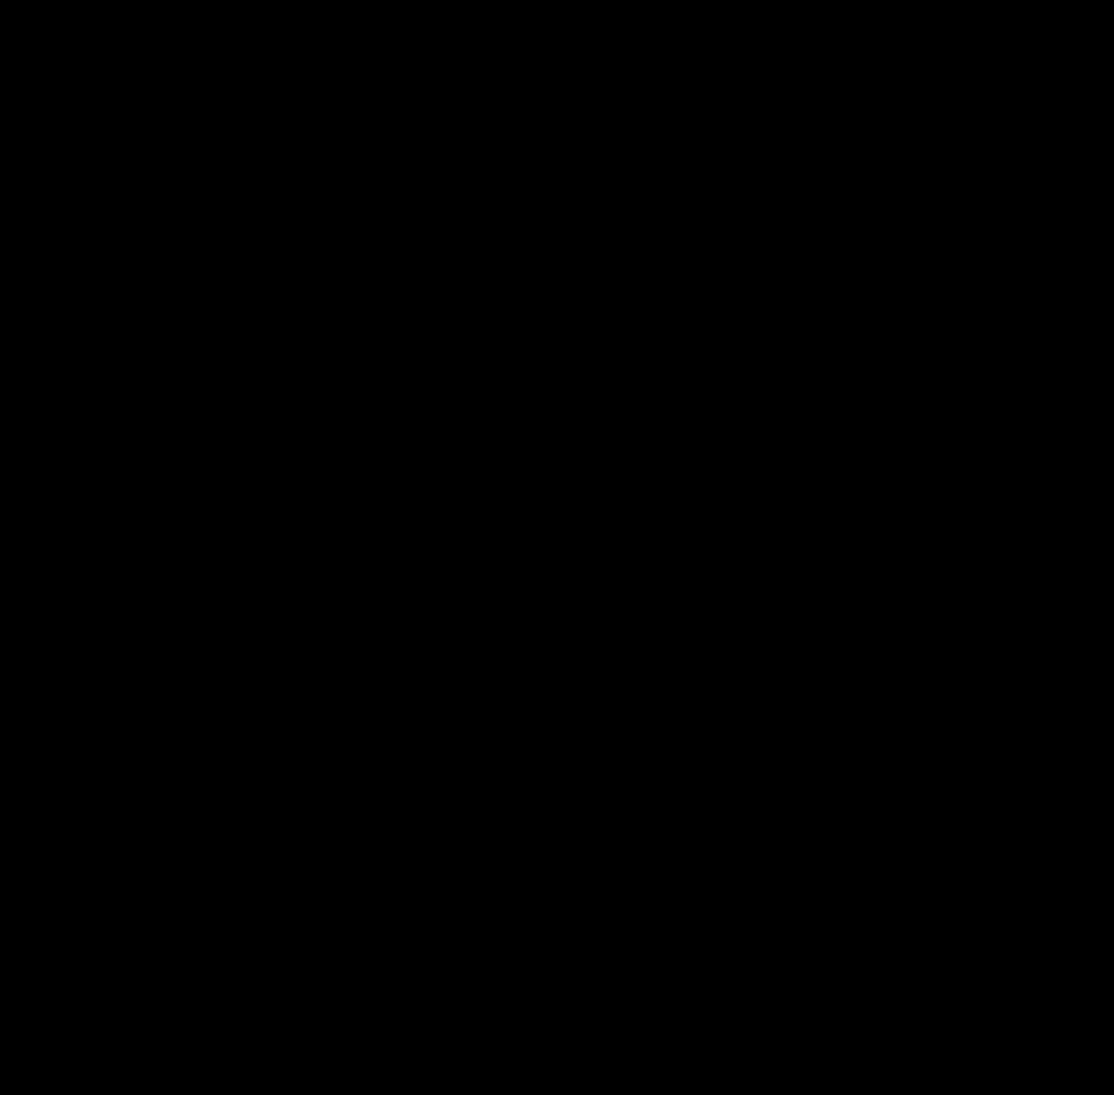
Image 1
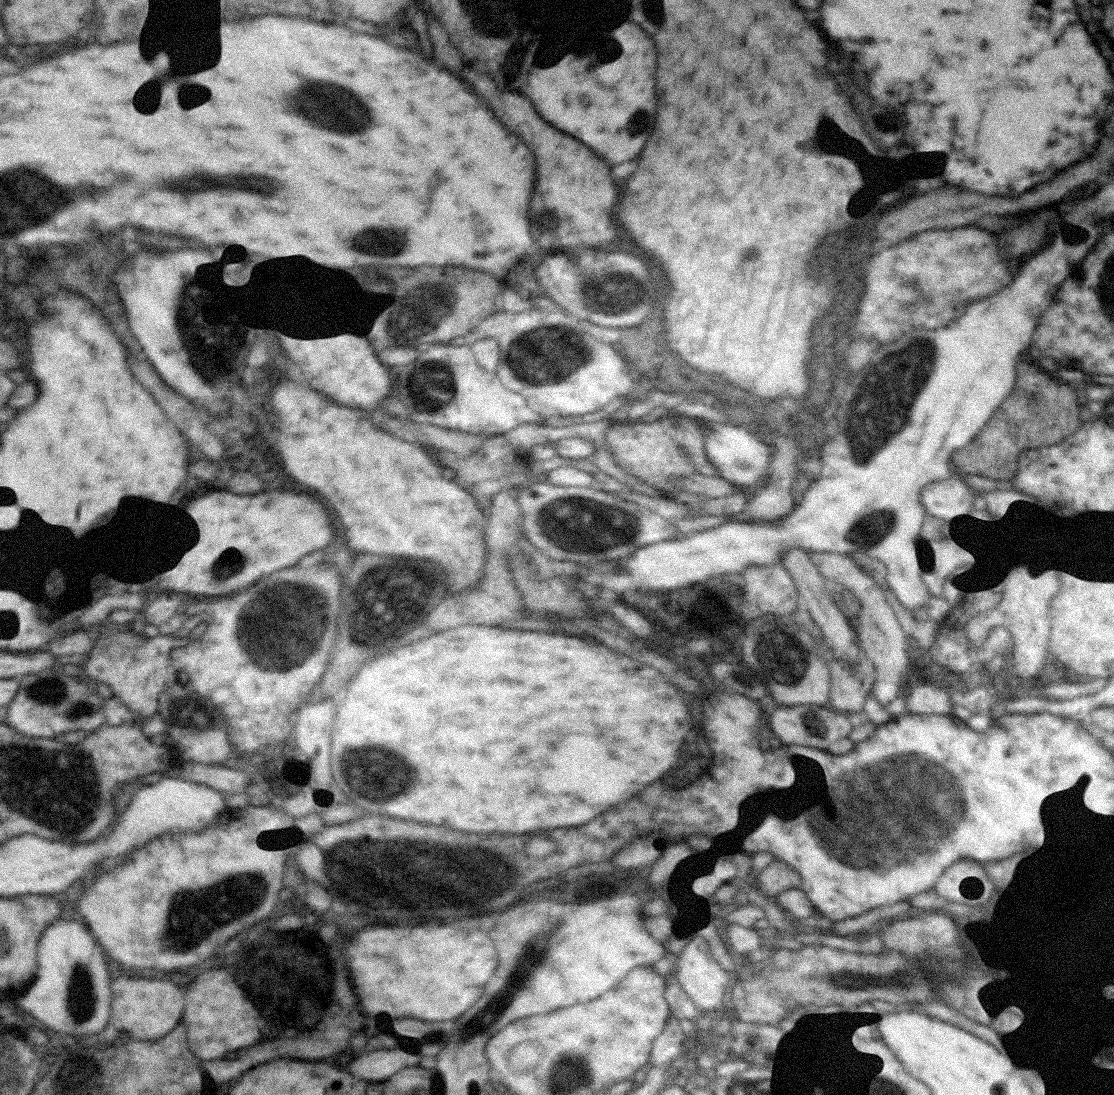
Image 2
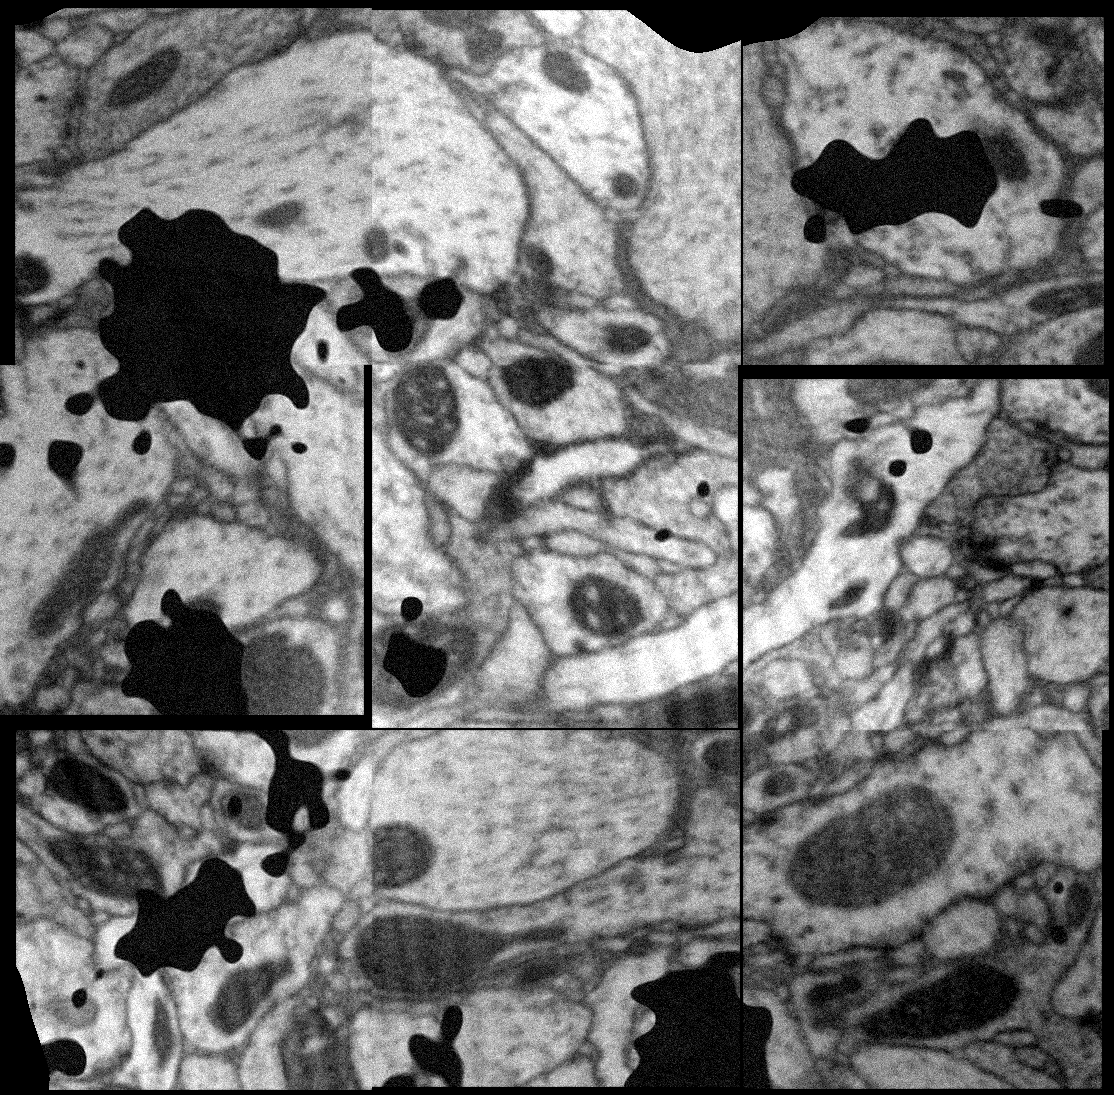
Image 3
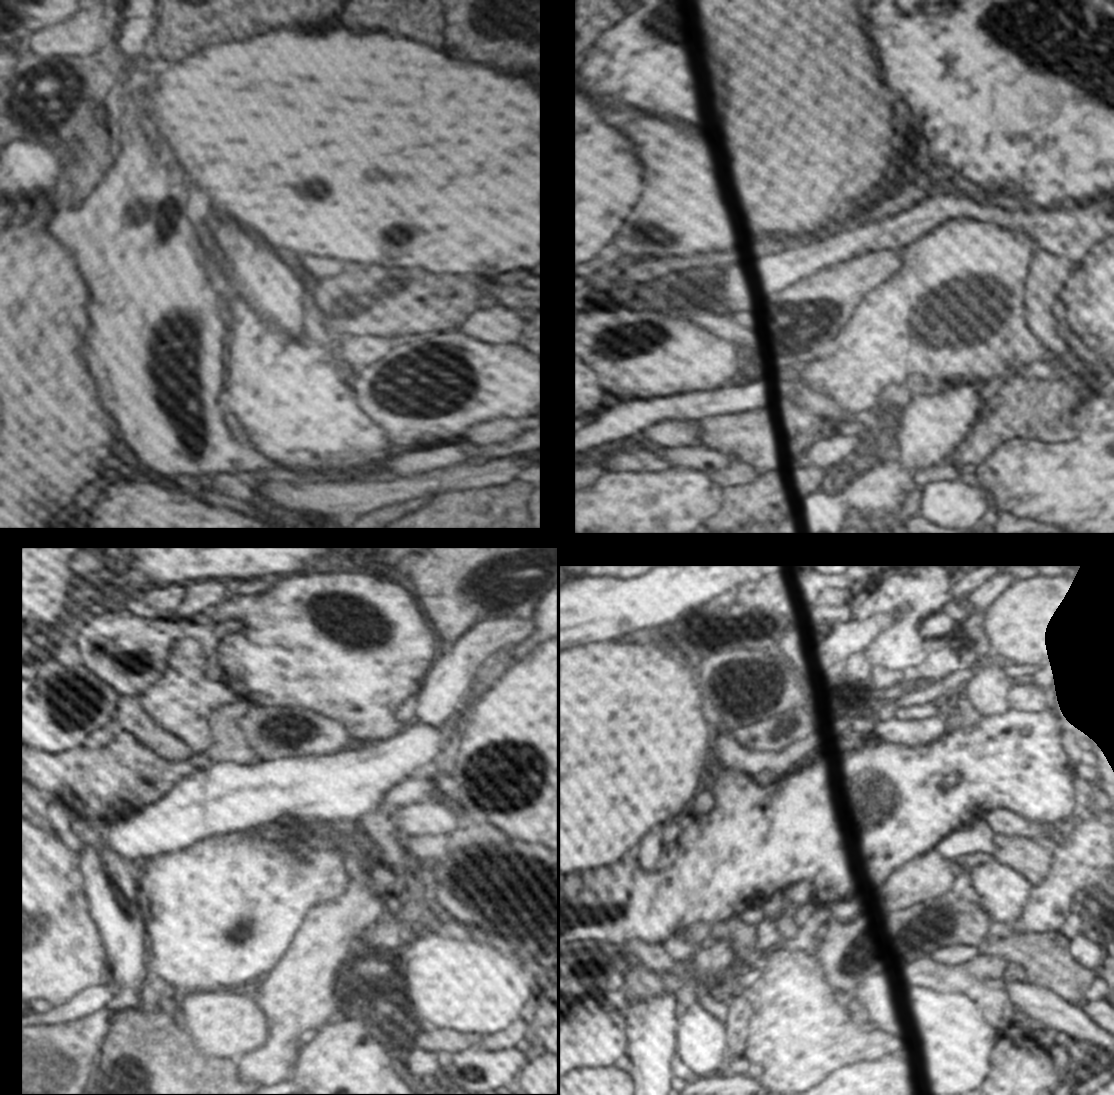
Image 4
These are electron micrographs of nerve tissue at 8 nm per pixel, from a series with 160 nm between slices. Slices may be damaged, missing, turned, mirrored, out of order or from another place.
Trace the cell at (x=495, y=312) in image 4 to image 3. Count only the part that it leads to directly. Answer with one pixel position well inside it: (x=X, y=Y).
(x=473, y=364)

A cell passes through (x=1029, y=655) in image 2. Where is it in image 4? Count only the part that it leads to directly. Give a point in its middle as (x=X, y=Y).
(x=988, y=691)

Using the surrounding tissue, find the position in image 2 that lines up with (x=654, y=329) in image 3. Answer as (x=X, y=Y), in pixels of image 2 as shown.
(x=672, y=276)

